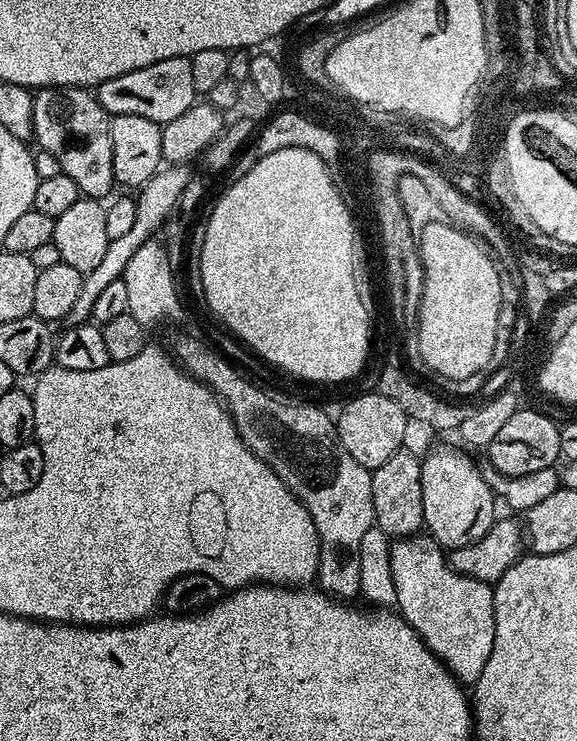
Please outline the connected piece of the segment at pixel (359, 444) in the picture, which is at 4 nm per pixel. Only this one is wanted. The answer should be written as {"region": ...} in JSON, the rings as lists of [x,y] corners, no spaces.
{"region":[[[379,390],[364,392],[361,396],[356,396],[344,409],[340,416],[335,417],[336,432],[340,436],[342,446],[346,446],[346,454],[354,458],[366,469],[374,469],[382,466],[390,454],[394,454],[399,448],[405,447],[404,435],[408,432],[410,421],[408,415],[402,410],[402,406],[397,406],[390,402]]]}

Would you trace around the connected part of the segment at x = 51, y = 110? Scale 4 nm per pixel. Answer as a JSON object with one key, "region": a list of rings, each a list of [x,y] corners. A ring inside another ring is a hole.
{"region":[[[41,88],[32,97],[34,102],[34,140],[35,143],[40,143],[39,147],[43,151],[54,154],[54,158],[58,158],[58,166],[60,171],[64,172],[70,178],[74,178],[74,182],[78,182],[81,193],[88,198],[105,198],[104,196],[111,197],[113,195],[112,188],[117,187],[116,179],[114,178],[114,146],[110,138],[110,130],[112,129],[110,117],[108,112],[96,101],[95,95],[86,88]]]}

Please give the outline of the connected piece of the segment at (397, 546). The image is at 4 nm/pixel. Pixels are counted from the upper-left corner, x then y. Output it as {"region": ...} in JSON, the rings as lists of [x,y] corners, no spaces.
{"region":[[[427,534],[397,539],[388,558],[399,615],[461,685],[475,685],[490,662],[490,650],[494,650],[493,585],[458,574],[449,564],[445,549]]]}

